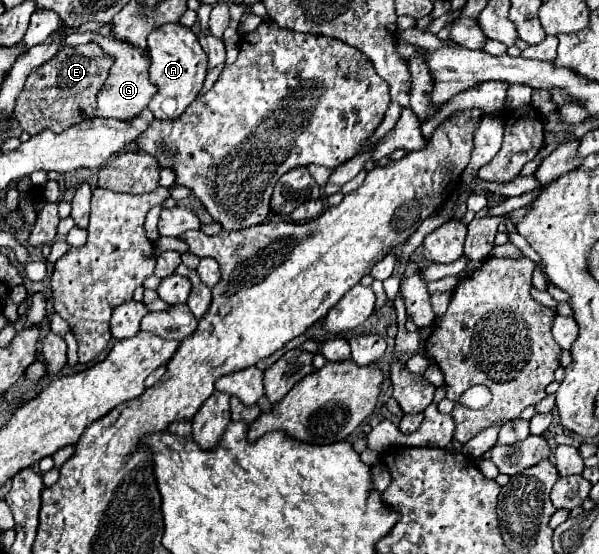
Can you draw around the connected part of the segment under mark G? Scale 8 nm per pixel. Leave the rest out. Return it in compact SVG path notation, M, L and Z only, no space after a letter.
M113 36L109 38L95 38L95 42L115 58L113 68L109 70L107 80L103 82L97 102L95 102L95 116L97 118L114 118L115 120L131 120L137 116L143 108L147 108L151 96L157 92L157 88L149 82L149 56L145 52L139 52L139 48L131 48L131 44L117 42Z

